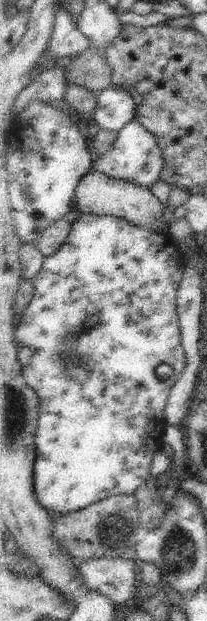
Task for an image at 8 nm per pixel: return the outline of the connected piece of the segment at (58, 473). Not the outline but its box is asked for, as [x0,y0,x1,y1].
[17,213,189,517]

